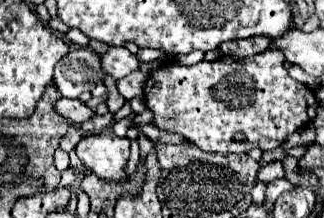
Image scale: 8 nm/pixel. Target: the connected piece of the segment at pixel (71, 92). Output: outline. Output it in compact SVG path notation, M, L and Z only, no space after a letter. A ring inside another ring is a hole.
M82 47L82 49L74 49L70 53L66 53L54 69L54 85L58 87L62 97L78 97L84 91L92 91L96 87L98 81L104 81L104 71L102 71L102 61L100 55Z

